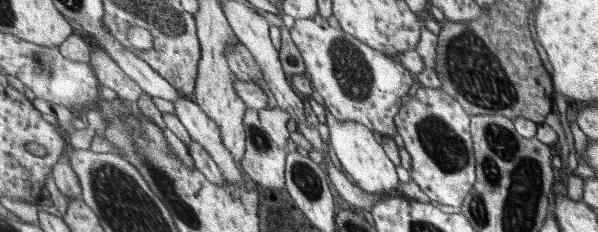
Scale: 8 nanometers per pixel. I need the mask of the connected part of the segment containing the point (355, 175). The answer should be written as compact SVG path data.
M328 113L326 126L329 129L331 147L342 169L351 175L355 183L368 193L384 193L394 189L398 191L401 184L396 165L386 155L382 143L368 127L356 121L340 121L334 114Z

